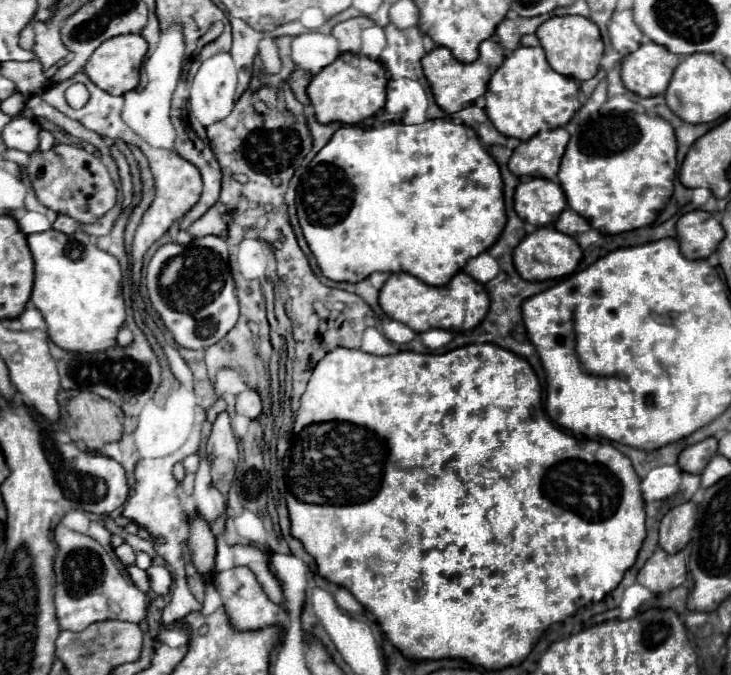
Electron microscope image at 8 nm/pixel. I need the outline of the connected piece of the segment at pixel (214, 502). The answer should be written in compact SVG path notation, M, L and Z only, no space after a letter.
M201 458L199 468L195 472L195 490L193 490L193 500L199 510L199 514L211 522L219 518L225 508L227 508L227 498L213 486L211 474L209 474L209 460Z

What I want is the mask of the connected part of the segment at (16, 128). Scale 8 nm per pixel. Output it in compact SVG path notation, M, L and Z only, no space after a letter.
M15 116L3 130L3 142L7 148L21 152L35 152L39 146L39 124L27 116Z

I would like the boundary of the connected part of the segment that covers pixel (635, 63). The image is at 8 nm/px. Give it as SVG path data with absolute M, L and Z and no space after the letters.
M655 42L641 44L639 50L627 54L621 62L623 86L641 98L659 96L667 90L667 82L677 64L679 58L665 46Z

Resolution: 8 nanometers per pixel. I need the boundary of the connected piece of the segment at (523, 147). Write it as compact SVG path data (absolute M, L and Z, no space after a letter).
M565 128L541 130L513 150L509 170L515 176L539 176L555 180L567 142L569 132Z

